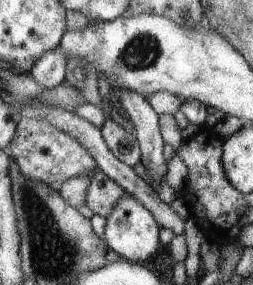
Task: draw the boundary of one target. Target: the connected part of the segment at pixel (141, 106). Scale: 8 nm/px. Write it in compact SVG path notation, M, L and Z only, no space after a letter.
M119 88L116 93L116 103L128 113L128 119L133 121L133 135L139 142L141 150L140 162L144 165L150 178L147 183L157 192L161 177L166 175L168 166L163 156L163 142L159 129L159 114L149 105L146 97L133 90Z

